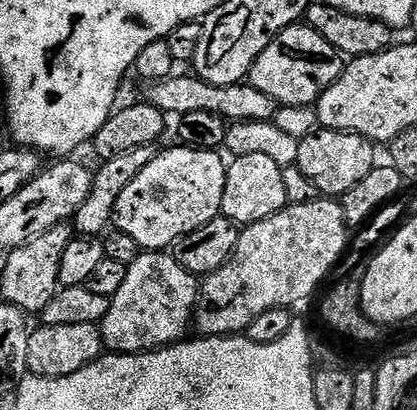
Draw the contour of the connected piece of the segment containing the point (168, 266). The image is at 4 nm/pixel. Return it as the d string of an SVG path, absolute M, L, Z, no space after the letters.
M142 251L132 264L126 266L124 284L120 291L110 298L110 306L100 323L102 344L111 354L152 353L156 349L165 349L168 345L177 345L192 329L192 322L198 308L200 281L195 274L189 273L174 256L166 251Z

